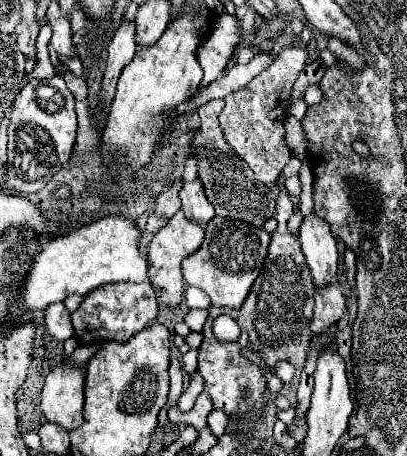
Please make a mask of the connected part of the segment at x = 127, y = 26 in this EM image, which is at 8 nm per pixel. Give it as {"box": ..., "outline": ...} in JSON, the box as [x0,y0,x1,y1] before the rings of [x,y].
{"box":[100,19,136,107],"outline":[[[122,19],[120,27],[116,29],[116,33],[114,33],[112,41],[108,43],[106,51],[108,51],[108,59],[106,59],[104,81],[102,81],[102,91],[100,91],[102,107],[110,105],[122,67],[126,63],[130,63],[130,59],[136,55],[136,27],[134,27],[134,19],[132,21],[124,21]]]}

